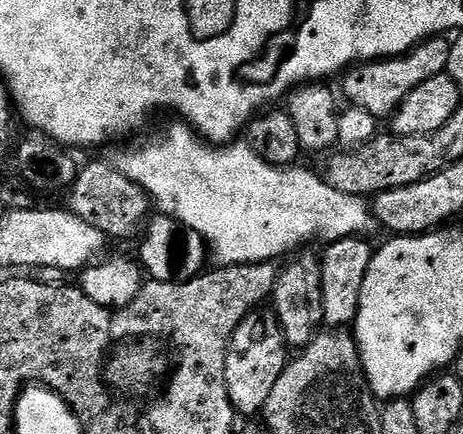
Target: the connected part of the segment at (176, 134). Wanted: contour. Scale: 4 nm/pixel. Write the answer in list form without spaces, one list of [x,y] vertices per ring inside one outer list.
[[[175,121],[152,143],[136,151],[121,152],[113,163],[121,173],[125,173],[125,177],[129,177],[129,181],[143,187],[147,198],[162,214],[170,215],[196,231],[207,243],[210,254],[214,258],[216,255],[223,265],[279,261],[286,251],[294,252],[299,249],[294,247],[310,239],[320,239],[323,245],[330,245],[342,239],[370,236],[370,231],[377,227],[372,204],[364,196],[341,193],[326,183],[322,174],[314,175],[300,165],[269,165],[246,142],[212,145],[183,121]]]

